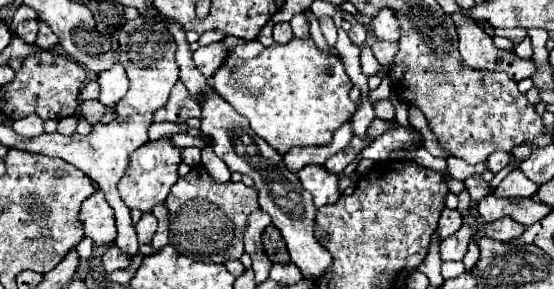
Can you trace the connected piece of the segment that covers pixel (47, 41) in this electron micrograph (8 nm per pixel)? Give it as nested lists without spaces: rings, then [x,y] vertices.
[[[40,21],[40,33],[38,33],[36,45],[38,45],[40,49],[44,49],[44,51],[52,51],[52,49],[58,45],[58,37],[50,31],[50,27],[48,27],[44,21]]]

